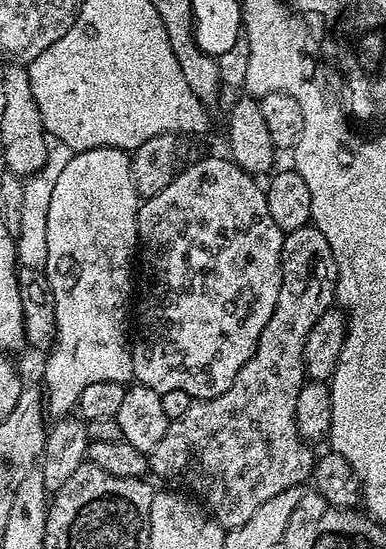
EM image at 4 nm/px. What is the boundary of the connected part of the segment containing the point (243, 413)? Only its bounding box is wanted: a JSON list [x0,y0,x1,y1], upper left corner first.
[148,224,338,530]

